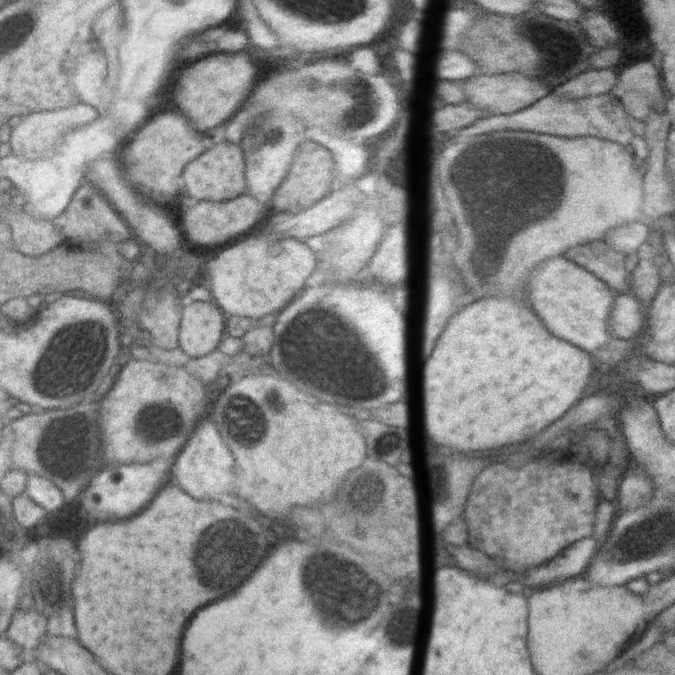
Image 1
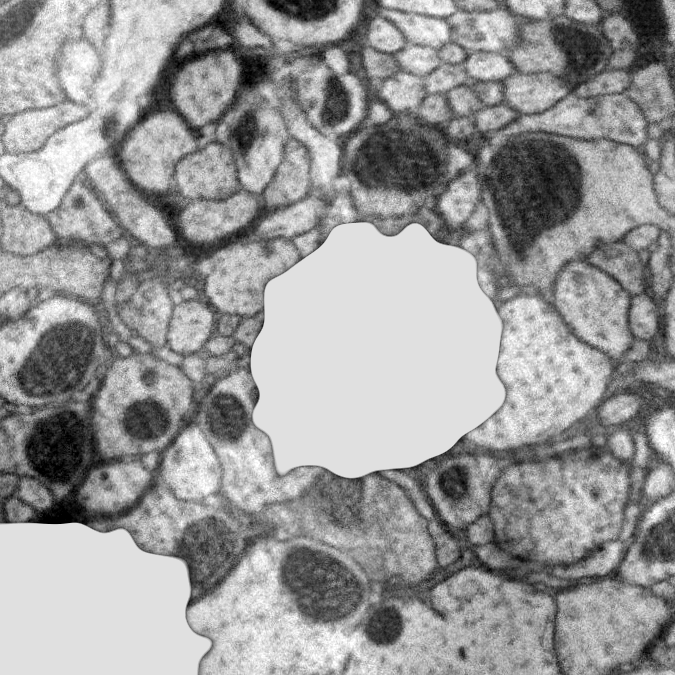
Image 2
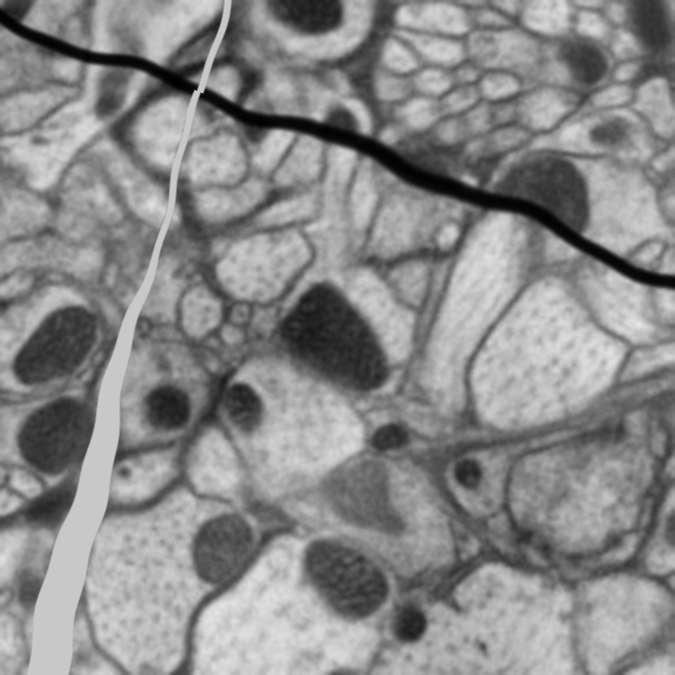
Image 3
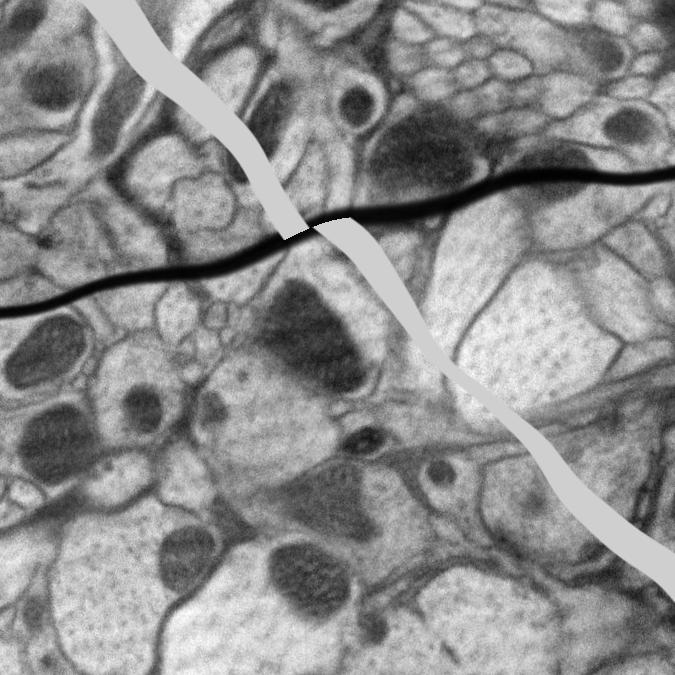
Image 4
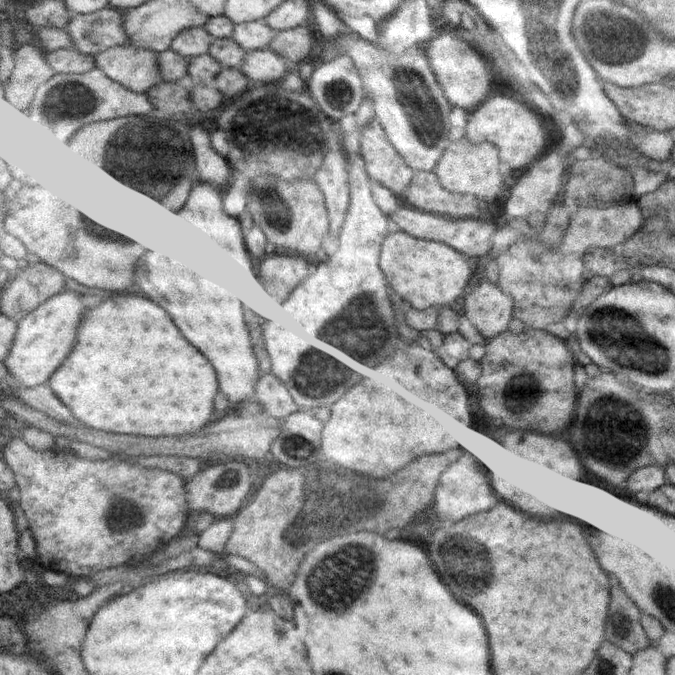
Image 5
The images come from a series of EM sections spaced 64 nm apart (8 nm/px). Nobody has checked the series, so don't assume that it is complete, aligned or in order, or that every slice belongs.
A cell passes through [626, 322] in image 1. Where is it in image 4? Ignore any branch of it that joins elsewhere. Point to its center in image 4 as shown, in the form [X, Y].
[666, 301]

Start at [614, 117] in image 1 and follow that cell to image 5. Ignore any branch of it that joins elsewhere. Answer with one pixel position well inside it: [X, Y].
[65, 103]

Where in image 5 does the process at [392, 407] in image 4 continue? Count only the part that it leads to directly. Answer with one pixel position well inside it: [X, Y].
[234, 434]

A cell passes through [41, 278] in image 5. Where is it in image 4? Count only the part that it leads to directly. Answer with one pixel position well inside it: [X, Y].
[635, 242]

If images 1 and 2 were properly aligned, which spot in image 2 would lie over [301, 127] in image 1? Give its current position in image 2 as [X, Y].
[283, 126]

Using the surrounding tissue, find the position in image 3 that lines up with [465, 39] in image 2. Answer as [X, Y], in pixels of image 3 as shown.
[476, 59]

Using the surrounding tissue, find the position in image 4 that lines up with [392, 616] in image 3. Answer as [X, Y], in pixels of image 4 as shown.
[353, 622]

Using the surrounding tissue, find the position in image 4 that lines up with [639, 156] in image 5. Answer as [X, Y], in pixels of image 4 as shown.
[34, 199]

